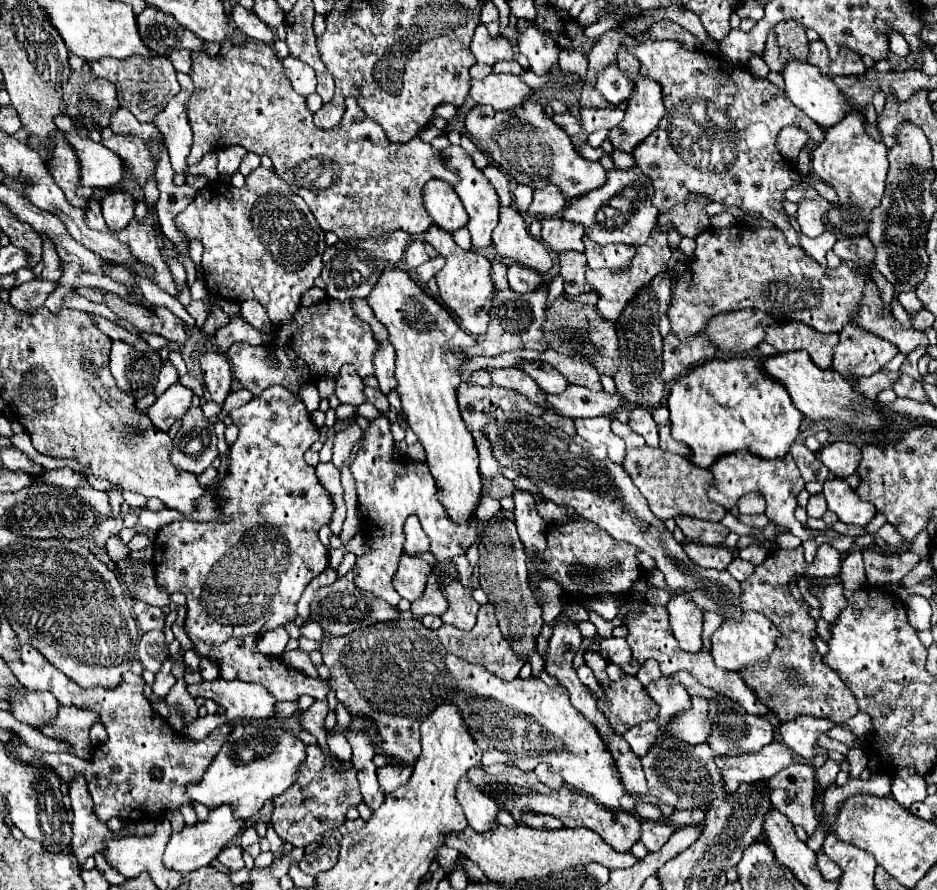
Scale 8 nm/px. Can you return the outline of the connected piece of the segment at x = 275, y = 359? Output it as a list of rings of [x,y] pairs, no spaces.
[[[324,299],[316,305],[310,305],[310,307],[300,307],[292,319],[292,323],[286,323],[282,327],[276,329],[276,337],[272,339],[272,343],[268,345],[258,345],[258,347],[252,347],[248,343],[234,343],[226,355],[232,363],[232,373],[236,375],[236,379],[248,389],[252,391],[254,395],[260,395],[264,389],[272,387],[272,385],[282,385],[286,387],[288,391],[292,393],[298,393],[300,385],[320,377],[320,375],[330,375],[330,377],[336,377],[340,367],[344,363],[352,363],[356,367],[356,373],[360,377],[366,377],[366,375],[374,375],[374,367],[372,367],[372,355],[376,351],[376,341],[374,341],[374,333],[370,329],[368,323],[364,323],[362,319],[356,317],[356,313],[352,311],[350,307],[350,301],[344,301],[344,303],[336,303],[334,299]]]

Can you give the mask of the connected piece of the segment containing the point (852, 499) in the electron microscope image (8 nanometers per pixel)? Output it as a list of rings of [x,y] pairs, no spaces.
[[[844,479],[826,481],[822,493],[828,501],[828,509],[834,511],[842,523],[864,527],[876,513],[874,503],[862,501]]]

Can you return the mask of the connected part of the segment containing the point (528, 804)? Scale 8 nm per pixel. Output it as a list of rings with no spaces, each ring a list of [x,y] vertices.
[[[530,771],[528,777],[524,777],[520,785],[508,785],[506,791],[510,793],[492,793],[492,799],[500,805],[500,809],[506,809],[518,823],[522,819],[522,813],[544,813],[558,817],[564,827],[588,827],[596,831],[614,851],[628,851],[636,843],[636,831],[640,829],[640,821],[626,811],[608,811],[606,807],[598,805],[588,793],[576,791],[570,785],[562,785],[560,789],[546,787],[540,779],[536,779],[536,773]]]

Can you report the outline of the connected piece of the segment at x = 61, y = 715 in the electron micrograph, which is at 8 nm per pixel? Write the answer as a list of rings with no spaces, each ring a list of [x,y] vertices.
[[[60,705],[52,723],[42,725],[40,733],[44,733],[46,737],[52,737],[52,739],[58,739],[58,741],[66,739],[74,747],[74,753],[78,757],[90,759],[88,731],[94,721],[98,721],[94,711]]]

